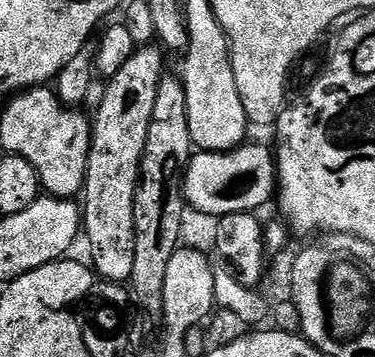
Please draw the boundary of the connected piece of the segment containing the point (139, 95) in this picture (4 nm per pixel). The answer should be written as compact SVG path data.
M155 44L134 49L123 69L106 83L105 96L93 118L92 146L83 189L83 230L89 240L90 261L96 275L110 283L126 283L134 274L135 194L158 87L165 75L163 58L164 51Z

